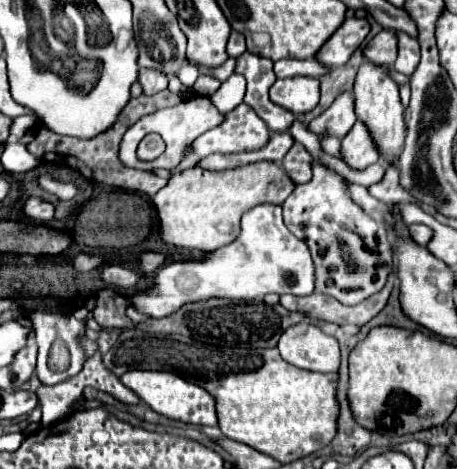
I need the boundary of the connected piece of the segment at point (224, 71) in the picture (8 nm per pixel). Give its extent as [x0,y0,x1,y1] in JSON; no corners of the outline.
[185,57,236,82]

